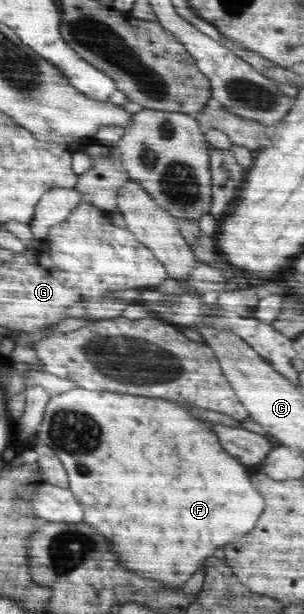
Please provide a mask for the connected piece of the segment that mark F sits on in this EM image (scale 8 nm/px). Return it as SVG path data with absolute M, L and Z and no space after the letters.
M75 387L60 395L50 397L50 402L45 411L46 414L38 428L38 435L33 445L47 445L53 452L56 452L57 458L59 458L68 474L68 489L73 491L79 502L83 502L83 510L87 510L87 522L93 524L95 530L99 530L105 538L109 538L113 542L115 552L121 558L121 566L125 566L125 568L129 568L137 574L151 576L153 580L157 576L157 580L169 584L171 588L181 586L203 564L203 560L213 554L213 550L217 546L229 544L235 538L242 537L245 532L250 532L253 526L257 524L257 518L265 512L266 502L263 502L265 499L251 486L247 468L241 462L237 462L233 456L229 456L221 448L221 444L217 440L217 434L203 420L193 418L189 414L189 408L181 402L169 402L169 400L163 400L163 398L131 396L131 394L117 394L116 392L105 392L105 390L85 390Z

